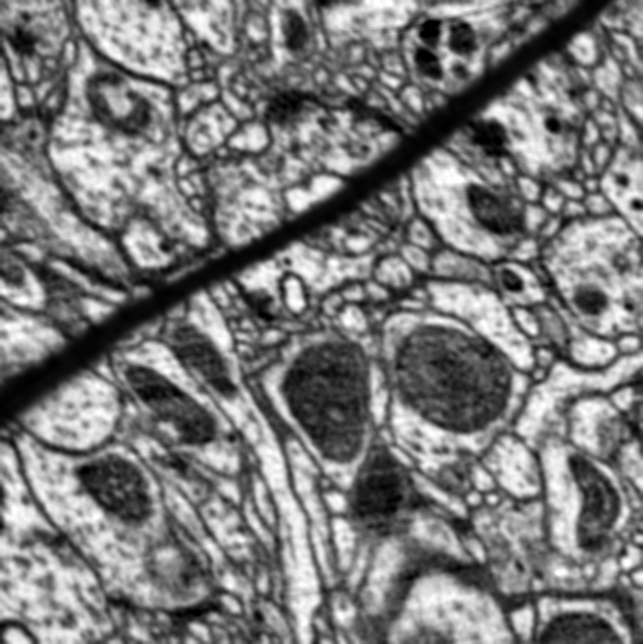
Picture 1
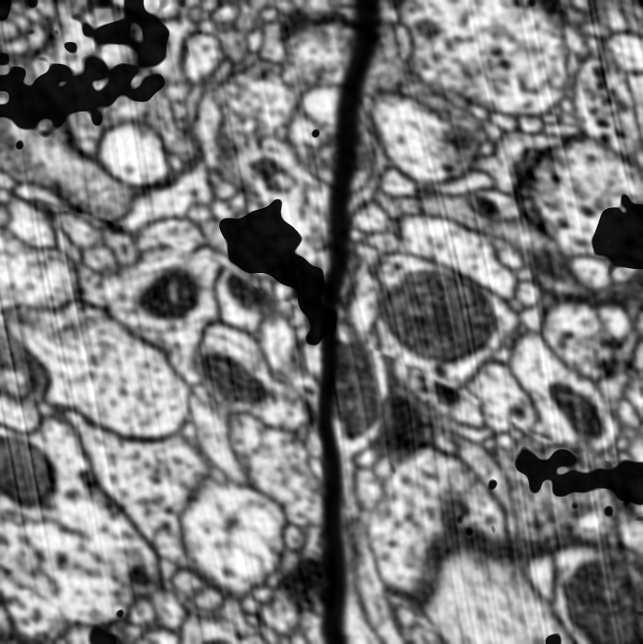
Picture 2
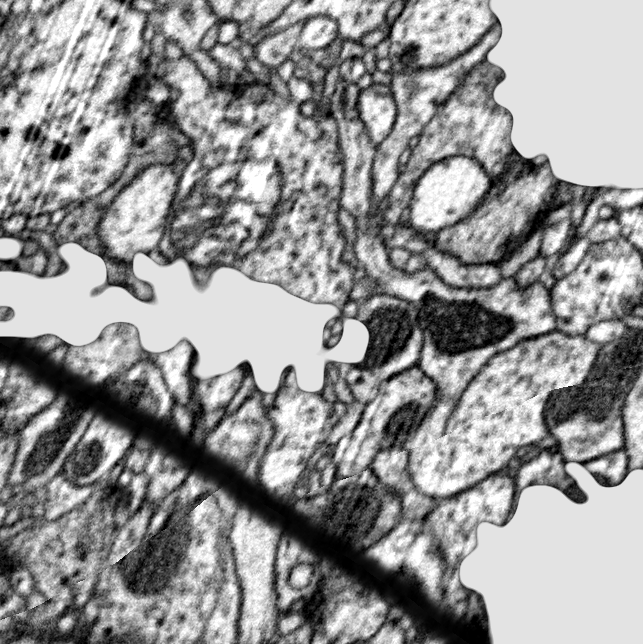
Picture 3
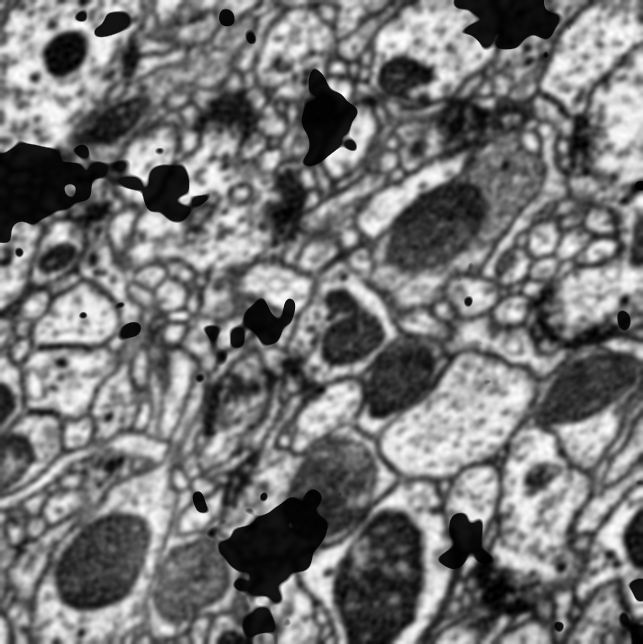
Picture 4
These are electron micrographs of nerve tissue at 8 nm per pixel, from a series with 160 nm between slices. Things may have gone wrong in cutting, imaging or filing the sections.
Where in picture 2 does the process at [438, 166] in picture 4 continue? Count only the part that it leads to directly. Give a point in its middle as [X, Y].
[133, 153]

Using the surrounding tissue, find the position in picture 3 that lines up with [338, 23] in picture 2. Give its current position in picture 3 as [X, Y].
[251, 83]

